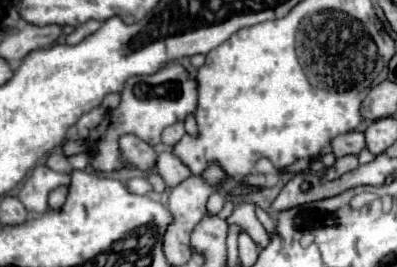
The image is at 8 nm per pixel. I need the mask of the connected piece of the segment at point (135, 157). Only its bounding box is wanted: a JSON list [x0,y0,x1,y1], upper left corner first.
[119,136,157,170]

